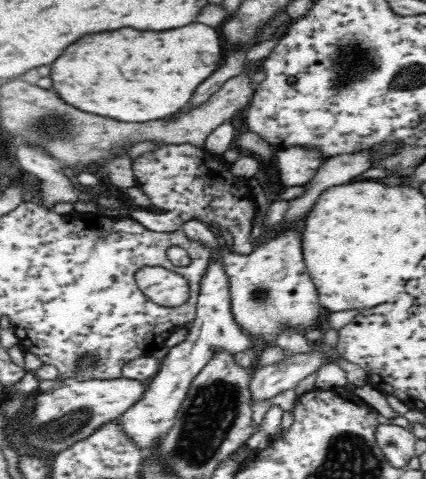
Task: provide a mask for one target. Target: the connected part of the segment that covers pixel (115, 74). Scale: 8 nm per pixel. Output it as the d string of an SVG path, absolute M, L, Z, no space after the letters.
M190 24L176 30L164 30L164 32L152 32L152 30L108 30L102 34L84 34L78 38L76 44L70 44L68 50L64 50L52 64L50 64L50 80L52 90L62 98L66 104L114 118L120 122L150 122L160 120L164 116L174 114L178 108L182 108L196 86L204 82L222 62L222 42L220 34L204 24Z

